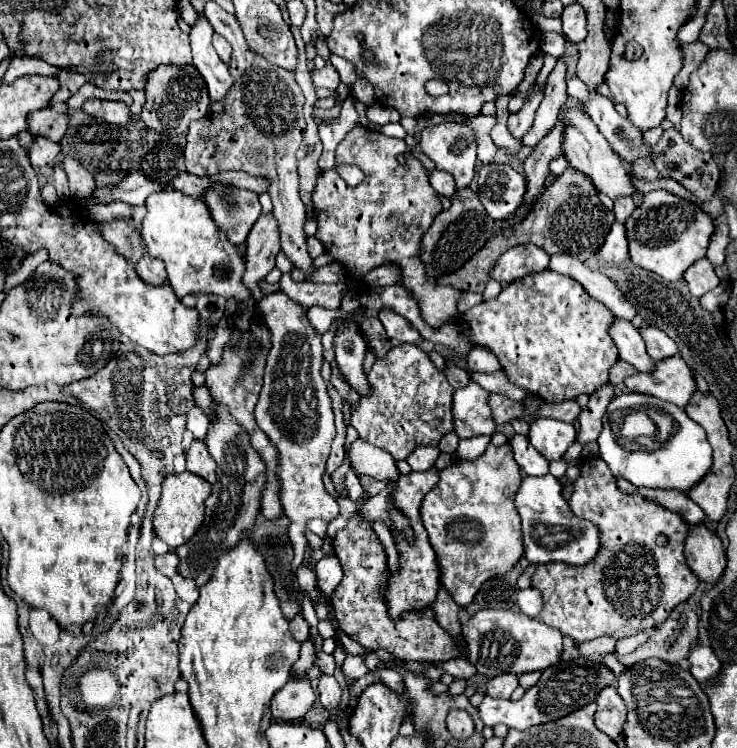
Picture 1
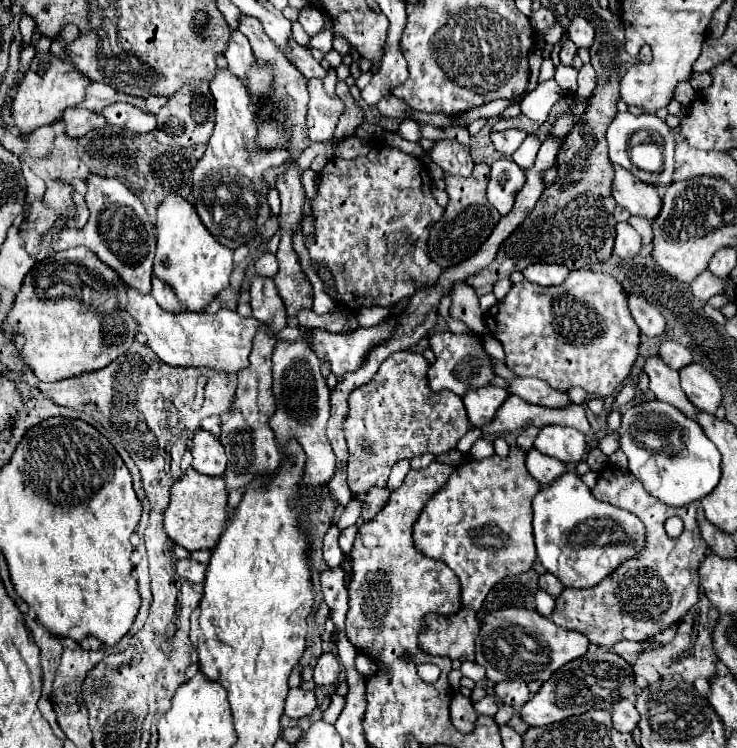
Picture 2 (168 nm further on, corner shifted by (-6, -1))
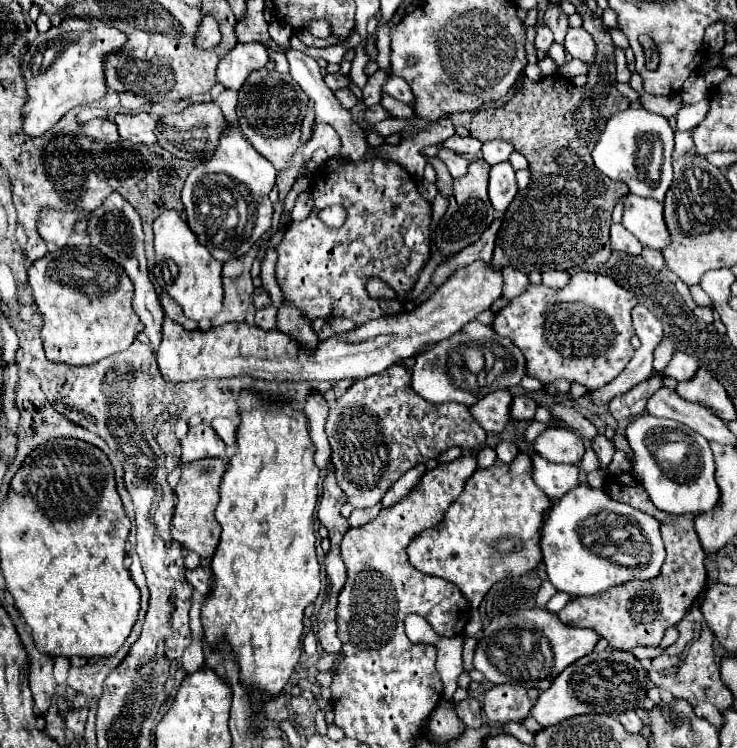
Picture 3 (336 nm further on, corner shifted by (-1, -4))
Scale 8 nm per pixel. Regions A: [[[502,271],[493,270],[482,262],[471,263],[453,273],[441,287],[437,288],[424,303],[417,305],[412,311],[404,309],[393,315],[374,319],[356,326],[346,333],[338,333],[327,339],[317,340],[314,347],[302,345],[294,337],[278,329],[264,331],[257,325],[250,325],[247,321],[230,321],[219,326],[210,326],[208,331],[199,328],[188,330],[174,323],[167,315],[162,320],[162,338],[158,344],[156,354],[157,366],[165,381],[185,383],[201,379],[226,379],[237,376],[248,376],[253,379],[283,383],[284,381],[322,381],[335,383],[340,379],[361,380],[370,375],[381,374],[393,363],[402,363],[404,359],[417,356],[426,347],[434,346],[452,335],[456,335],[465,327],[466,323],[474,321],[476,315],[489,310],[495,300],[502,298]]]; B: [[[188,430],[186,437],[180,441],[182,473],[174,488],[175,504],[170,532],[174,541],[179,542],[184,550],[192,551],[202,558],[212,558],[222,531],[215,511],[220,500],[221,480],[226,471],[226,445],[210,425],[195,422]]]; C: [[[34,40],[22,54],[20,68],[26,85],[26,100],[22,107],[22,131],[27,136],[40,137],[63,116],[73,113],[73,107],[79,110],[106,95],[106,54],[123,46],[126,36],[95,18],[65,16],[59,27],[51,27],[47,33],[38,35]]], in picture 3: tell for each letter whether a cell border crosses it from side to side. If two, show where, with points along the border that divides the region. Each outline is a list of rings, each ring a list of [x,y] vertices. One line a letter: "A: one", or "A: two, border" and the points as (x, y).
A: one
B: two, border (223, 460), (218, 457), (205, 457), (198, 461), (181, 464)
C: one

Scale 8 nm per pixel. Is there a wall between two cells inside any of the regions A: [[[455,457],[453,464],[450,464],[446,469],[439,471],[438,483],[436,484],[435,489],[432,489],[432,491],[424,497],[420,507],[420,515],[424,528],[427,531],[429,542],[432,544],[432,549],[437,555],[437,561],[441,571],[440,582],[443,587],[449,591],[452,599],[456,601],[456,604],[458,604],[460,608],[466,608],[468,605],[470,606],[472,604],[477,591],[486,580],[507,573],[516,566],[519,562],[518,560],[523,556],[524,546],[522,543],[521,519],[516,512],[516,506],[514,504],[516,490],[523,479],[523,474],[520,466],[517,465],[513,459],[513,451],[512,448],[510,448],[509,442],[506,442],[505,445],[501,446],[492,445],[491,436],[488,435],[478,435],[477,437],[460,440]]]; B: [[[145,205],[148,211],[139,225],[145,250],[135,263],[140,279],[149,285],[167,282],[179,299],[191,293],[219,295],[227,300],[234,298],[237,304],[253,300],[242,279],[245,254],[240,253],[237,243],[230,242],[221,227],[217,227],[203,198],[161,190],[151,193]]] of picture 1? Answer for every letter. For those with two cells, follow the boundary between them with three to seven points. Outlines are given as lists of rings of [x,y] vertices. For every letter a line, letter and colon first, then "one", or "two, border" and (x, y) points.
A: two, border (491, 442), (476, 458), (456, 458)
B: two, border (145, 250), (156, 256), (163, 263), (167, 281)

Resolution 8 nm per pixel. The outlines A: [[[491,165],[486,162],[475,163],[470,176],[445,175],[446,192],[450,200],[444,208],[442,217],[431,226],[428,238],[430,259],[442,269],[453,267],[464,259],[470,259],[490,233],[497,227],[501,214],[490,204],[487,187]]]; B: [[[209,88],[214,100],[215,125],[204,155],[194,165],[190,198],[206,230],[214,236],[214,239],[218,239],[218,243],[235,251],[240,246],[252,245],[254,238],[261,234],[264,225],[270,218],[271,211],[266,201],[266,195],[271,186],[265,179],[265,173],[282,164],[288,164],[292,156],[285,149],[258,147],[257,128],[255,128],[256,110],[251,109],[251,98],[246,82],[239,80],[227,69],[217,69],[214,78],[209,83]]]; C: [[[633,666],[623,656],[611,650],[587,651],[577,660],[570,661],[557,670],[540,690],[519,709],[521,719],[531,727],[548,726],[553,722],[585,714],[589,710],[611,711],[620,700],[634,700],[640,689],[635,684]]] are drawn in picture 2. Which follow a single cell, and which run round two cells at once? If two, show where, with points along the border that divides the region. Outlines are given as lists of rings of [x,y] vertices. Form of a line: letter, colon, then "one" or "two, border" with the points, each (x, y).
A: one
B: one
C: one

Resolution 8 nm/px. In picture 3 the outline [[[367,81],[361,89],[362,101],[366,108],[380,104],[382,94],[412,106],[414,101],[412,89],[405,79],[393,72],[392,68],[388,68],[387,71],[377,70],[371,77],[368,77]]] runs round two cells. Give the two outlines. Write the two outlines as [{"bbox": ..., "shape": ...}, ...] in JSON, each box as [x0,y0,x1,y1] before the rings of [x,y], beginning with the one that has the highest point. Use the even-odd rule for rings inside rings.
[{"bbox":[381,68,414,106],"shape":[[[392,68],[387,69],[387,79],[382,86],[381,94],[394,97],[394,99],[412,106],[414,101],[412,89],[410,89],[405,79],[393,72]]]},{"bbox":[362,70,387,108],"shape":[[[377,70],[371,77],[368,77],[368,82],[362,90],[362,101],[366,108],[380,104],[382,99],[381,87],[387,79],[386,70]]]}]

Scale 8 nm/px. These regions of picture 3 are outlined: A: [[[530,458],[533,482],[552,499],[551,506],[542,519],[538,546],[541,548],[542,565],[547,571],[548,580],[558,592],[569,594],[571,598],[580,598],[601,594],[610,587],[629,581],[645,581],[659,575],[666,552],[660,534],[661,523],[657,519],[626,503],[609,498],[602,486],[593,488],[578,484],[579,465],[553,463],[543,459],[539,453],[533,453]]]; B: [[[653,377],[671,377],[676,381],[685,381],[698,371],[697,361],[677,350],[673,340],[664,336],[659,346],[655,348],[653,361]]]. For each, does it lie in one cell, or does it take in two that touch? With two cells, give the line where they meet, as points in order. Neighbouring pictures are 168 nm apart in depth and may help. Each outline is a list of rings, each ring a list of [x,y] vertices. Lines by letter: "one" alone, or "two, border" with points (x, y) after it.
A: two, border (578, 484), (574, 485), (559, 498), (552, 500)
B: two, border (676, 350), (671, 354), (670, 359), (661, 370), (653, 370)

